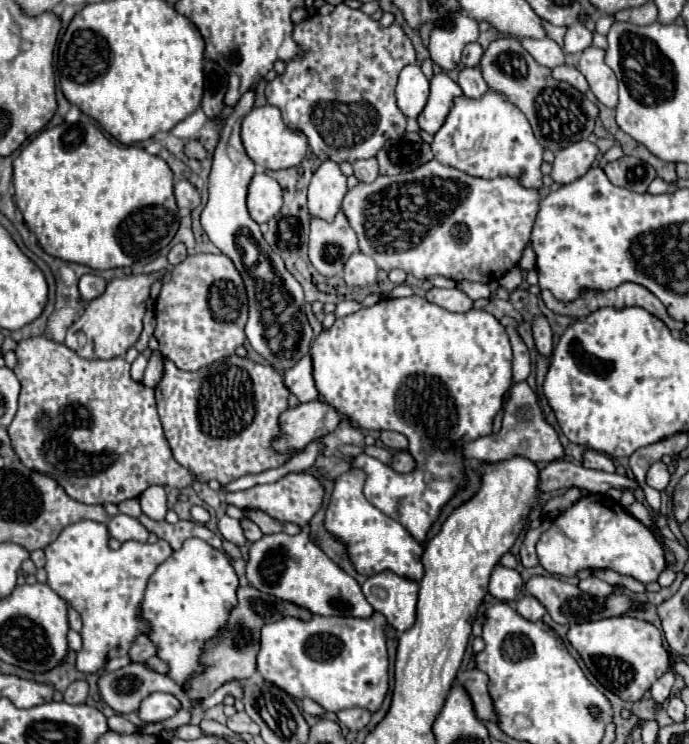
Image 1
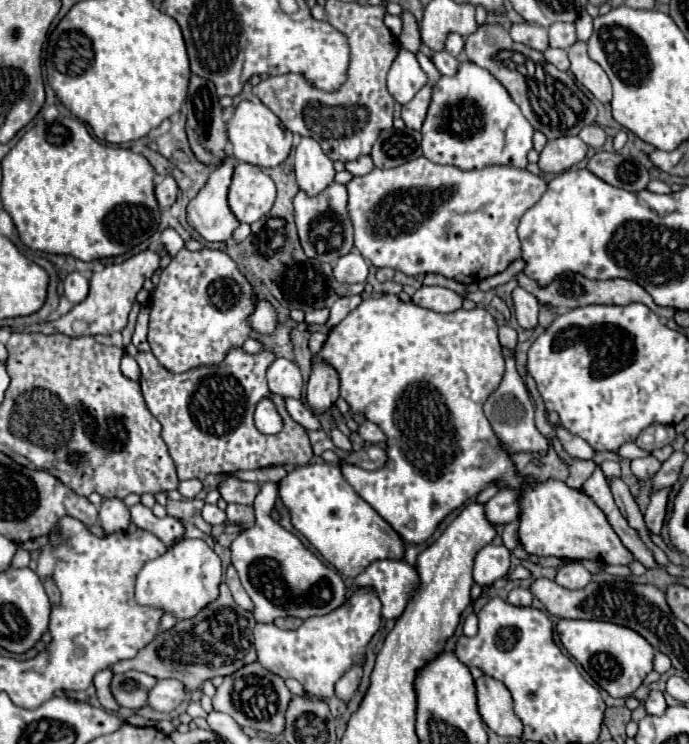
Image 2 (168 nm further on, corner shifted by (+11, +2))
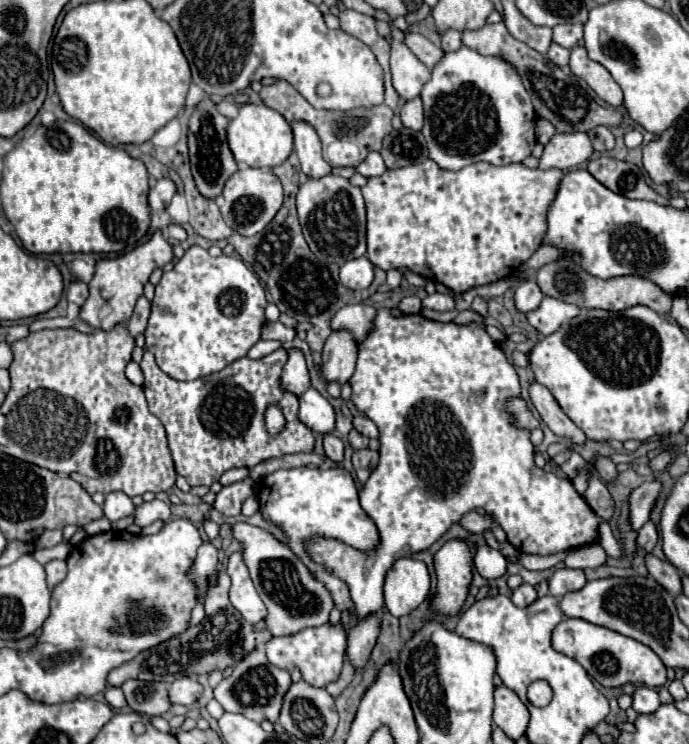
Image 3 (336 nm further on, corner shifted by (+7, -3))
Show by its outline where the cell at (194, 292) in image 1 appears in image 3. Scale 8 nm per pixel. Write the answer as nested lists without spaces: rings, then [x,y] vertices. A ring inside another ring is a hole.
[[[190,247],[190,249],[184,253],[184,257],[178,259],[178,263],[172,267],[172,271],[166,271],[166,273],[162,275],[160,283],[156,285],[156,295],[154,295],[154,299],[152,299],[152,313],[150,313],[150,319],[148,319],[146,333],[144,333],[144,337],[146,337],[146,349],[148,349],[150,353],[154,353],[158,367],[160,367],[166,375],[170,375],[172,379],[178,379],[178,381],[192,381],[192,379],[198,379],[198,377],[206,377],[206,375],[210,375],[210,373],[216,373],[216,371],[224,369],[224,367],[230,365],[232,361],[244,357],[244,355],[250,351],[250,347],[260,339],[262,323],[266,321],[266,319],[264,319],[266,303],[268,303],[268,301],[266,301],[266,293],[264,293],[264,289],[262,289],[258,277],[256,277],[240,259],[228,257],[228,255],[212,257],[212,255],[210,255],[206,249],[202,249],[202,247]]]

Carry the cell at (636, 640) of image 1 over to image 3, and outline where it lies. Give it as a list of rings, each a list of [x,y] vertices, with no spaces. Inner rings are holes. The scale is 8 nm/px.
[[[564,617],[562,623],[554,629],[552,645],[558,653],[564,653],[576,659],[586,673],[596,679],[602,687],[622,687],[622,685],[646,685],[646,687],[662,687],[666,683],[666,667],[660,657],[646,645],[626,635],[620,635],[612,629],[592,625],[584,619]]]

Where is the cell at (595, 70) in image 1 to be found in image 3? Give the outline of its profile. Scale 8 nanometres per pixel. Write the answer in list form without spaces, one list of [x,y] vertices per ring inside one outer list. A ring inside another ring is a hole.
[[[574,47],[570,55],[570,69],[576,77],[584,79],[596,95],[606,101],[612,107],[618,107],[622,103],[622,89],[620,85],[612,79],[612,75],[596,61],[588,59],[588,53],[584,47]]]

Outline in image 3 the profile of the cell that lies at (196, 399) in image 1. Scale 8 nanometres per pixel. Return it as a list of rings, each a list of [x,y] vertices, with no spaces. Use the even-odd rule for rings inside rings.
[[[280,347],[260,361],[242,357],[208,377],[176,381],[156,365],[150,351],[144,351],[140,363],[144,373],[142,387],[150,411],[166,429],[178,475],[190,485],[210,487],[212,481],[218,481],[220,475],[232,467],[250,469],[272,457],[314,451],[314,433],[298,419],[298,397],[292,395],[292,399],[284,399],[286,393],[278,381],[286,361],[288,351]],[[272,403],[278,405],[286,417],[286,429],[276,437],[270,437],[264,429],[264,411]]]

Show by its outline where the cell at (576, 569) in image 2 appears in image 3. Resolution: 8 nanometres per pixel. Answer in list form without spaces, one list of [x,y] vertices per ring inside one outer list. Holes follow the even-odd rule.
[[[556,569],[552,579],[550,579],[550,593],[554,597],[562,597],[564,593],[570,593],[570,591],[580,591],[584,585],[586,585],[586,577],[584,577],[584,571],[582,569]]]

